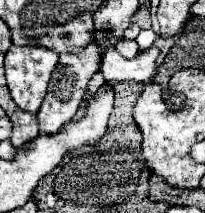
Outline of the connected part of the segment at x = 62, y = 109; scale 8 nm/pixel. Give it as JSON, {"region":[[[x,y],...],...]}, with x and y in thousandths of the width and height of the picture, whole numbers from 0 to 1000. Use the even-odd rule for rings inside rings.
{"region":[[[454,160],[454,197],[405,244],[385,244],[385,254],[298,254],[298,282],[288,282],[288,300],[278,300],[259,357],[249,357],[229,451],[220,451],[220,469],[210,469],[210,488],[180,526],[200,629],[220,629],[220,638],[278,629],[298,610],[298,592],[327,582],[366,545],[395,469],[415,460],[424,385],[444,376],[444,357],[493,310],[493,244],[502,244],[502,225],[483,207],[483,178],[473,178],[473,160]]]}

